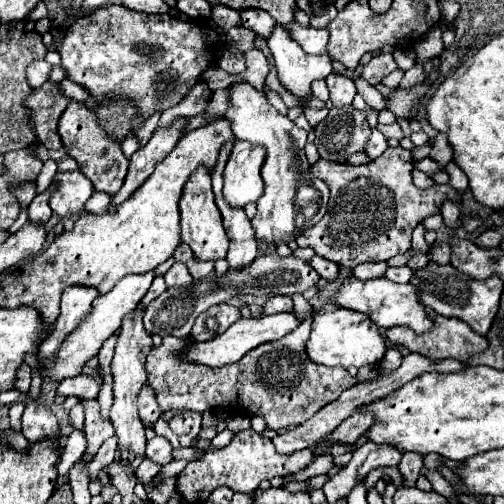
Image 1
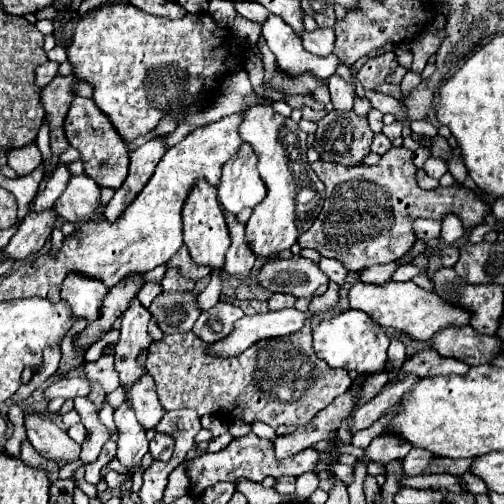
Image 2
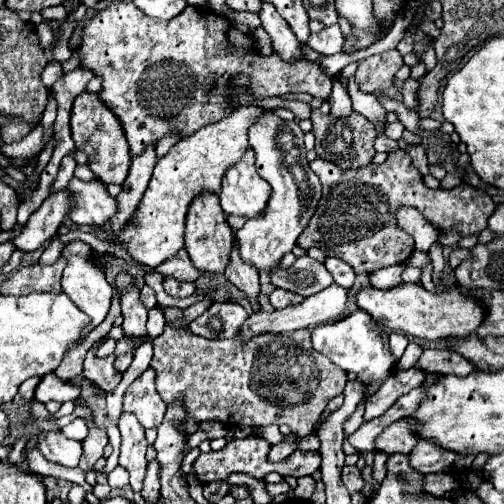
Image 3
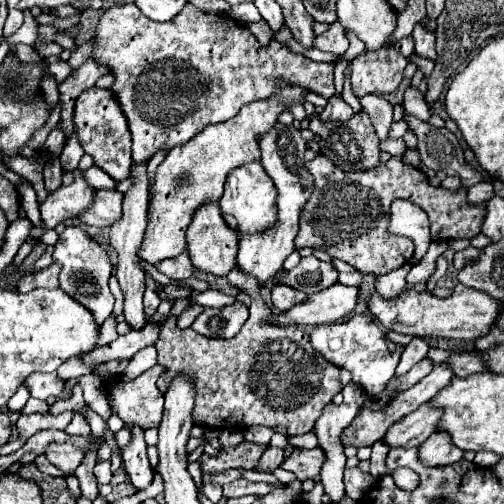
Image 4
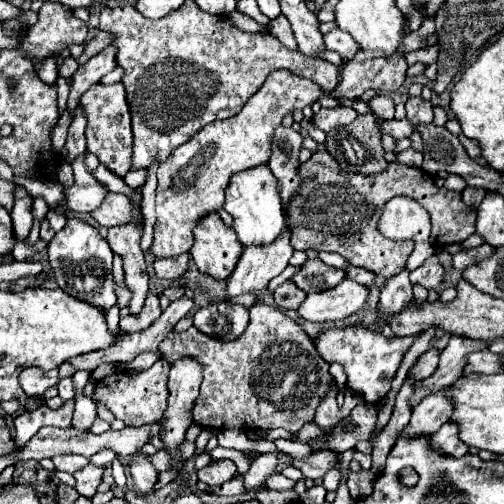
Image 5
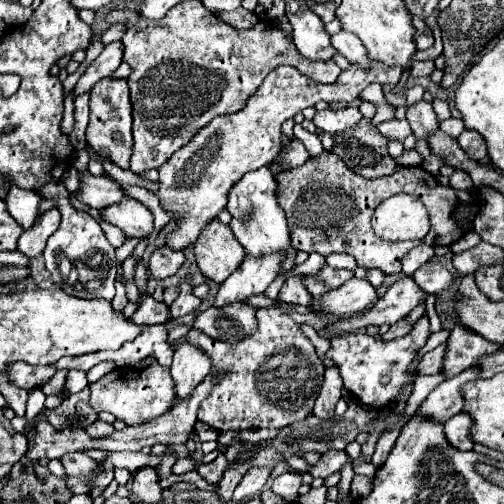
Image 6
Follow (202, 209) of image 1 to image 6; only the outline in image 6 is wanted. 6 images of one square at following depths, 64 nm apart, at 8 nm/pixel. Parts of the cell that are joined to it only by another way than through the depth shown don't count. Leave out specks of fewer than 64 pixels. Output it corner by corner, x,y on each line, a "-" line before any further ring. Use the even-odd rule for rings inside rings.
212,220
200,232
194,246
200,272
216,284
222,284
246,258
246,252
236,244
230,226
224,226
218,220

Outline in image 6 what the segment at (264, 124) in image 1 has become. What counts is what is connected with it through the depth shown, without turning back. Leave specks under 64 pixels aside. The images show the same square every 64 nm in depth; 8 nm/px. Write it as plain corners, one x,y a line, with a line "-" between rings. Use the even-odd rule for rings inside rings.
246,256
242,266
220,284
214,308
224,308
228,304
242,302
254,294
262,294
276,278
280,260
282,256

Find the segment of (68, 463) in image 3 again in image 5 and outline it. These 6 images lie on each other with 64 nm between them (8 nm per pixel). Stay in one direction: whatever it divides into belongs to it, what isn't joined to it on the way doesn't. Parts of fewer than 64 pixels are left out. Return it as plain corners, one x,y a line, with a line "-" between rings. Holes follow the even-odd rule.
64,454
64,456
54,456
52,458
54,466
58,470
64,470
68,474
76,474
78,470
82,470
84,466
90,464
90,460
86,456
78,456
78,454

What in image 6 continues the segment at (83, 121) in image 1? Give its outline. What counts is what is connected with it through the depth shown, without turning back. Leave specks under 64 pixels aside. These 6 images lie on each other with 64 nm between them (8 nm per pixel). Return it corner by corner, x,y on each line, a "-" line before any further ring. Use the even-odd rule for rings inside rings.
104,78
92,86
90,92
90,124
86,128
88,144
100,154
110,158
120,168
130,168
132,154
132,104
124,78

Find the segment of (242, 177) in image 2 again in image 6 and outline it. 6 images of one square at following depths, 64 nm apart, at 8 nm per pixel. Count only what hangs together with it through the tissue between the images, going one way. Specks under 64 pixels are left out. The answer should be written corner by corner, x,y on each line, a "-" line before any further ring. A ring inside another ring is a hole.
264,166
260,170
248,172
242,176
242,180
230,190
228,206
226,210
232,214
230,228
236,236
236,240
246,248
250,256
268,256
268,254
284,254
284,260
280,262
278,276
284,276
296,266
296,250
290,244
290,232
286,226
284,210
276,202
276,180
274,174

